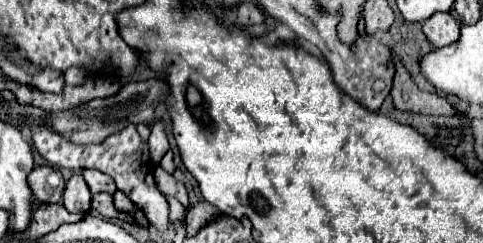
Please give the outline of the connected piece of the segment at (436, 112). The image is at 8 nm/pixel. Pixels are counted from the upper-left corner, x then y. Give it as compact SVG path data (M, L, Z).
M392 52L392 62L394 62L396 72L394 72L394 84L392 84L390 94L398 110L408 110L408 112L426 114L426 116L462 116L456 108L448 104L444 96L436 92L420 90L418 84L410 78L406 68L402 66L396 52Z

